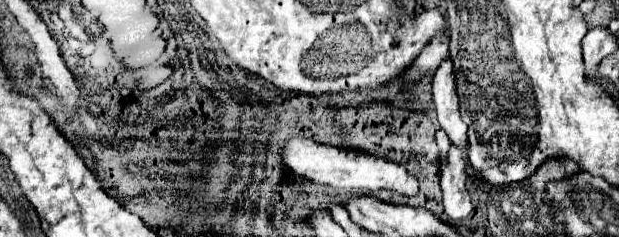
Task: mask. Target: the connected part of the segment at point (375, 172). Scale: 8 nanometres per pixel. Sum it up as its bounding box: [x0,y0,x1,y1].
[283,138,419,198]

